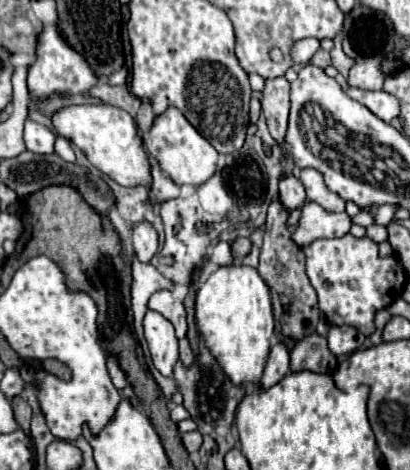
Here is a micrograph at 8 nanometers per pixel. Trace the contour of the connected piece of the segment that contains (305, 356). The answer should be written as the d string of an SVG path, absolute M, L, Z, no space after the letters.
M319 334L307 336L291 350L291 372L309 370L317 374L333 374L335 368L337 358L329 352L327 340Z

